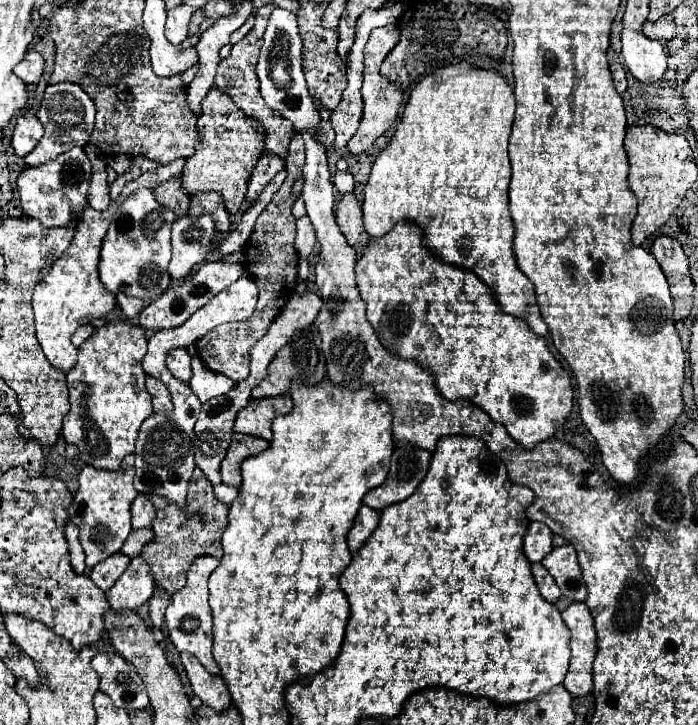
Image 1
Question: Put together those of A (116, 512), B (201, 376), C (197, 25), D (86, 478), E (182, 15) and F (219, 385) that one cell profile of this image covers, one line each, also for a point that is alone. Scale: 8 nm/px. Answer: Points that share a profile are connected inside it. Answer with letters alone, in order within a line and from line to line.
A D
B F
C
E

